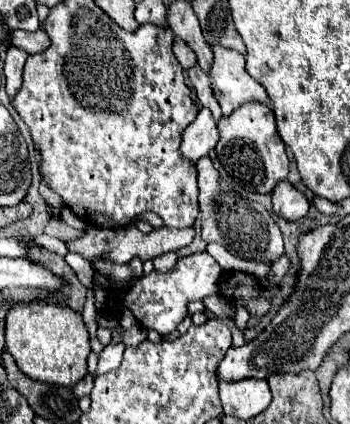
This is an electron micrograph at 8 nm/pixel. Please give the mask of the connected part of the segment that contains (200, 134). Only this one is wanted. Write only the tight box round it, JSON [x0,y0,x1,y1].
[179,107,219,165]

